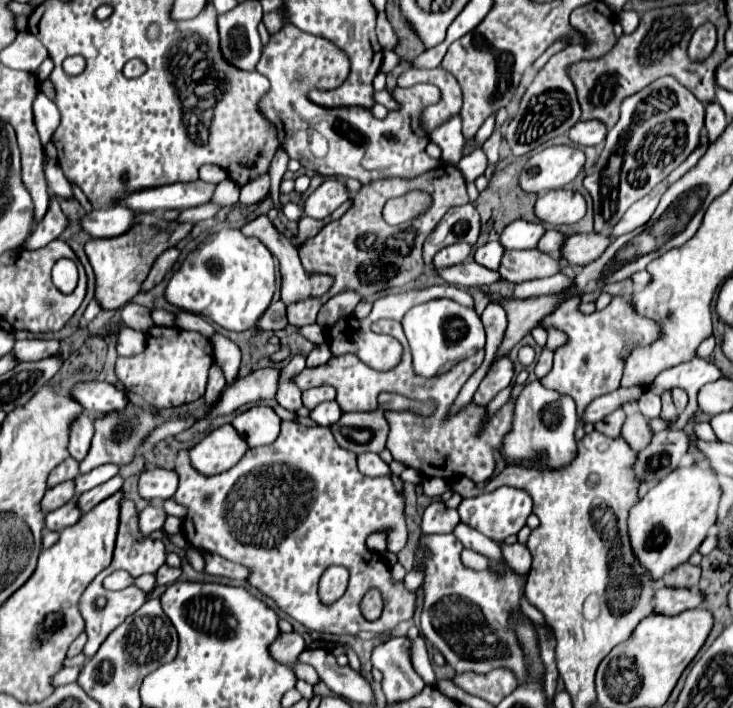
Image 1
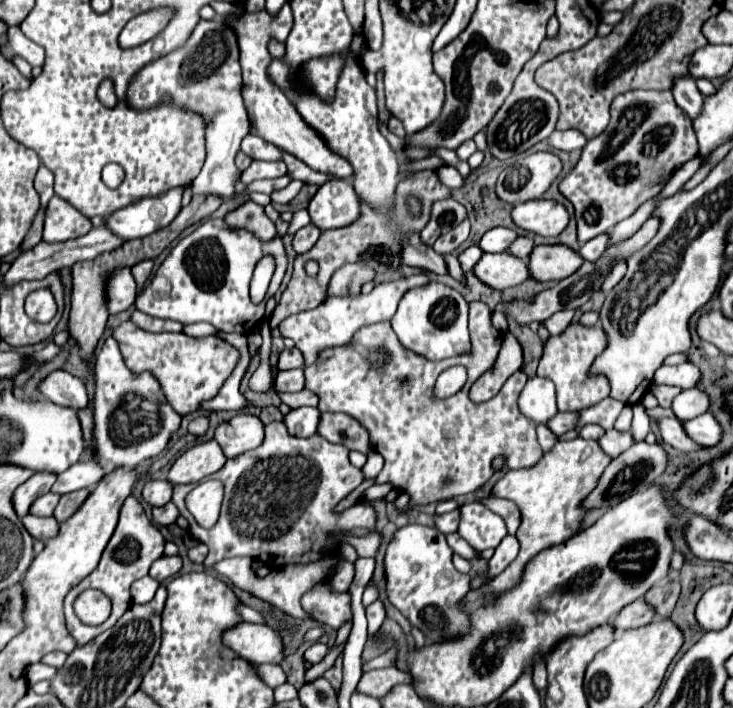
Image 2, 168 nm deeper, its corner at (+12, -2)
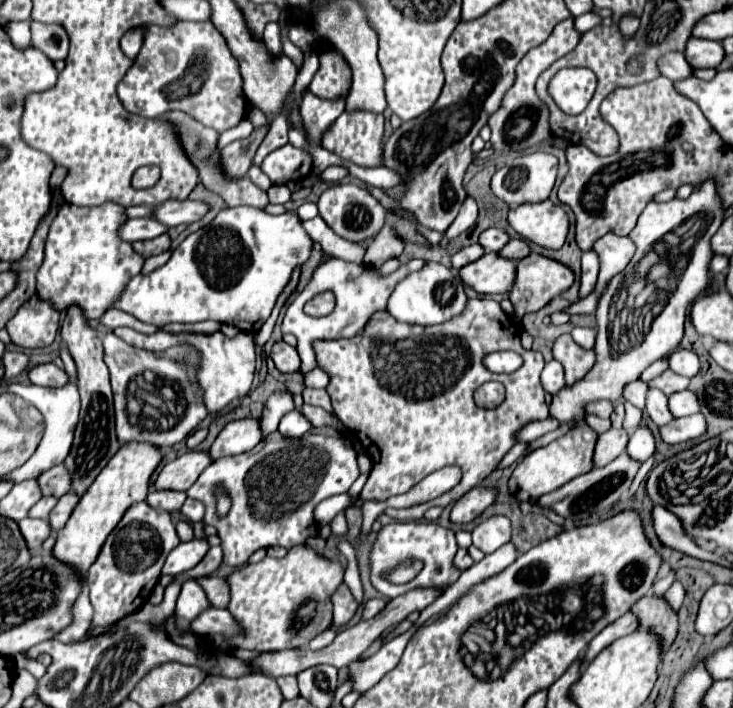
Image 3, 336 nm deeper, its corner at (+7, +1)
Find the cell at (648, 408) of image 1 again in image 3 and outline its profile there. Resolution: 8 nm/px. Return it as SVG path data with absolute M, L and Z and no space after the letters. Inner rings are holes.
M641 425L635 429L635 433L629 439L627 453L637 461L647 461L655 451L655 437L647 425Z

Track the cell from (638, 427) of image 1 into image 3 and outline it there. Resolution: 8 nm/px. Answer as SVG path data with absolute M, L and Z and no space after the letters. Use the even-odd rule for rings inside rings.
M609 429L599 435L595 447L595 467L603 467L619 457L629 443L629 433L625 429Z

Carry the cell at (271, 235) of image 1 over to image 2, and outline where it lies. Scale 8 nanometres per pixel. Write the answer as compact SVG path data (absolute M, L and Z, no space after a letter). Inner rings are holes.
M246 200L242 206L226 214L226 224L230 228L246 228L260 236L262 240L270 240L276 236L276 226L274 222L266 216L264 206L258 206L252 200Z

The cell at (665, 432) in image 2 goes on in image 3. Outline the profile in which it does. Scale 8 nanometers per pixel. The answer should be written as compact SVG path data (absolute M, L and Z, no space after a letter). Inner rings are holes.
M649 389L649 393L647 393L647 407L645 409L647 409L649 417L653 419L653 423L657 427L665 427L665 425L669 425L675 419L673 413L669 413L667 397L661 391L657 391L657 389Z

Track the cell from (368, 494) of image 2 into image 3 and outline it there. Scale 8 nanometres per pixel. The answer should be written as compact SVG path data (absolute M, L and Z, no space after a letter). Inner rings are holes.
M345 493L345 495L335 495L335 497L329 497L329 499L321 501L321 505L319 505L319 509L317 509L317 523L323 525L323 523L333 521L333 517L335 517L337 513L341 513L341 511L345 511L347 507L355 505L359 499L361 499L361 497L351 497L349 493Z

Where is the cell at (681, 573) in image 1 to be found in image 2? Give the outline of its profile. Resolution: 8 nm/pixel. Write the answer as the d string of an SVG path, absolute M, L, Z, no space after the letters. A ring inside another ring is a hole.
M662 582L650 588L648 594L644 594L644 600L648 606L654 608L658 618L670 618L670 612L678 600L680 584L678 582Z

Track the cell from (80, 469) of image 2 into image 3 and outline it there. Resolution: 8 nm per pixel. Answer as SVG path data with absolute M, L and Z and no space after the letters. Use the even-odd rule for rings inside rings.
M57 465L53 469L49 469L47 473L43 473L39 477L39 485L43 495L53 495L53 497L61 497L63 493L69 493L73 487L73 477L71 471L65 465Z

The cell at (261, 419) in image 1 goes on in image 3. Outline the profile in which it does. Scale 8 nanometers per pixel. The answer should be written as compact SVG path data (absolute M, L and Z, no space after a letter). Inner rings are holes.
M259 419L229 421L217 435L209 453L213 459L245 453L245 451L251 451L255 445L259 445L261 439L263 439L263 435L261 435Z

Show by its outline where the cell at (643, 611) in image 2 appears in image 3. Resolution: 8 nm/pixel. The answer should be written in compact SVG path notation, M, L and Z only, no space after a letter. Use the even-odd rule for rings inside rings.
M631 611L625 613L623 617L619 617L617 621L613 621L611 625L607 625L607 627L589 643L589 649L587 649L585 655L583 655L583 663L589 663L603 647L607 647L609 643L613 643L615 639L633 633L633 631L637 629L637 625L639 625L639 619L637 619Z

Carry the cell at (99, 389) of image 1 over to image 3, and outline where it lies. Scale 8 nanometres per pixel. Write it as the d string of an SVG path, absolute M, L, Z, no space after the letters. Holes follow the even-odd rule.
M45 363L45 365L31 369L29 379L31 379L31 383L43 385L43 387L63 387L69 383L67 371L57 367L55 363Z

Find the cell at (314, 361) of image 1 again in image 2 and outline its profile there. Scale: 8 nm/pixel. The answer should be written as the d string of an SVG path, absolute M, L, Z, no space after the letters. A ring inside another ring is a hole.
M292 348L292 350L282 350L278 356L278 370L292 370L292 368L302 368L304 358L302 352Z

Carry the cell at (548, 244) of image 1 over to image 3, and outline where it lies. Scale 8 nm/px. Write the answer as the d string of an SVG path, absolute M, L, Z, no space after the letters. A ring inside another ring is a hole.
M511 239L501 251L499 255L505 257L505 259L513 259L513 261L521 261L523 257L527 257L531 251L529 251L529 245L523 241L523 239Z

